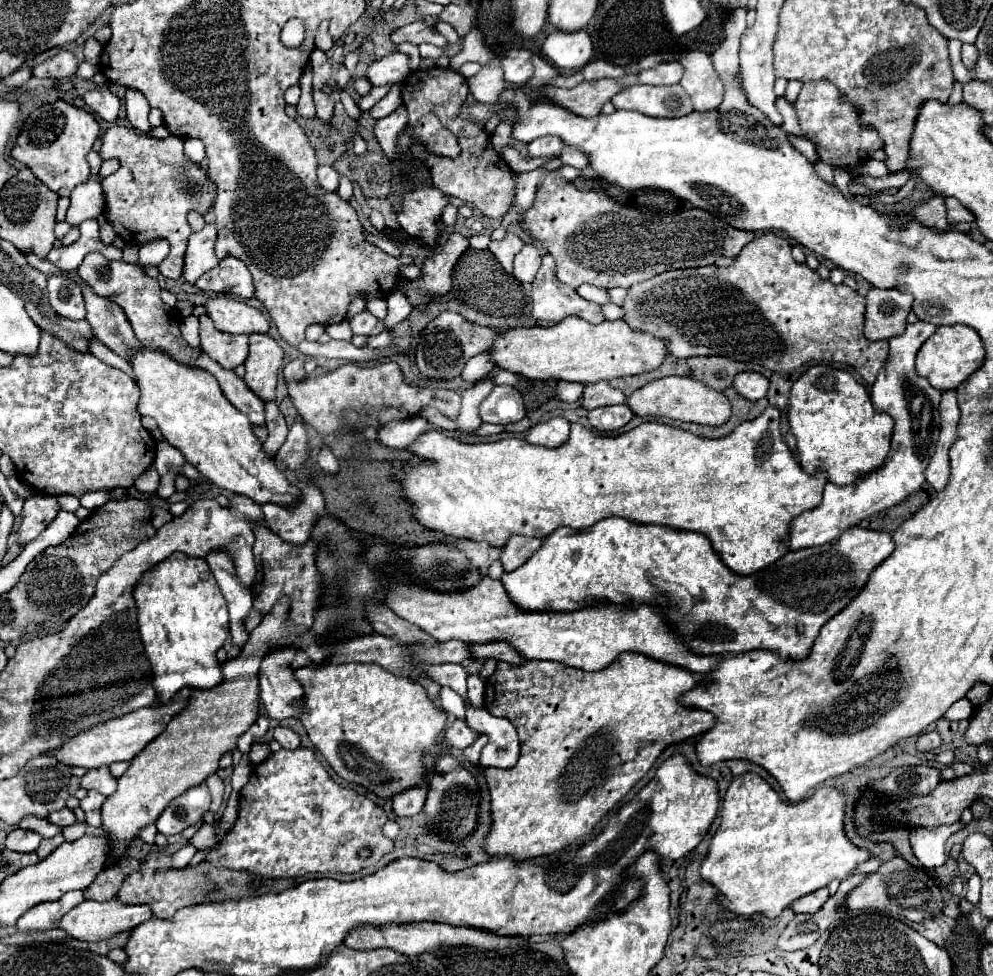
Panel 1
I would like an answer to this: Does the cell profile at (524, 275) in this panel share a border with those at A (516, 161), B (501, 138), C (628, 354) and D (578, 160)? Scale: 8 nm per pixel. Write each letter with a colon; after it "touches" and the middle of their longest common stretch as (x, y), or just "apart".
A: apart
B: apart
C: apart
D: apart

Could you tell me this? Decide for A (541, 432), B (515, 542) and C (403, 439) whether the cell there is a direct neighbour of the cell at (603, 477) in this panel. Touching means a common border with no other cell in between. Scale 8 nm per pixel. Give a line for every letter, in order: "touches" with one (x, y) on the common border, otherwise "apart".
A: touches (547, 446)
B: touches (524, 536)
C: touches (417, 438)

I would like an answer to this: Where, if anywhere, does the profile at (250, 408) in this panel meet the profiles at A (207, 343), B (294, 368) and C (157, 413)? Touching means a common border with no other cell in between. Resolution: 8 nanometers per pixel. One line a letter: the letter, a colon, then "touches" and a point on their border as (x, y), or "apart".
A: touches (216, 361)
B: apart
C: touches (224, 394)

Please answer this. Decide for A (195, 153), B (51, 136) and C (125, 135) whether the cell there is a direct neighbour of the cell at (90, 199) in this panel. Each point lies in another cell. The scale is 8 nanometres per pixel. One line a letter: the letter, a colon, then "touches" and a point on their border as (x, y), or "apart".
A: apart
B: touches (79, 184)
C: touches (103, 193)

